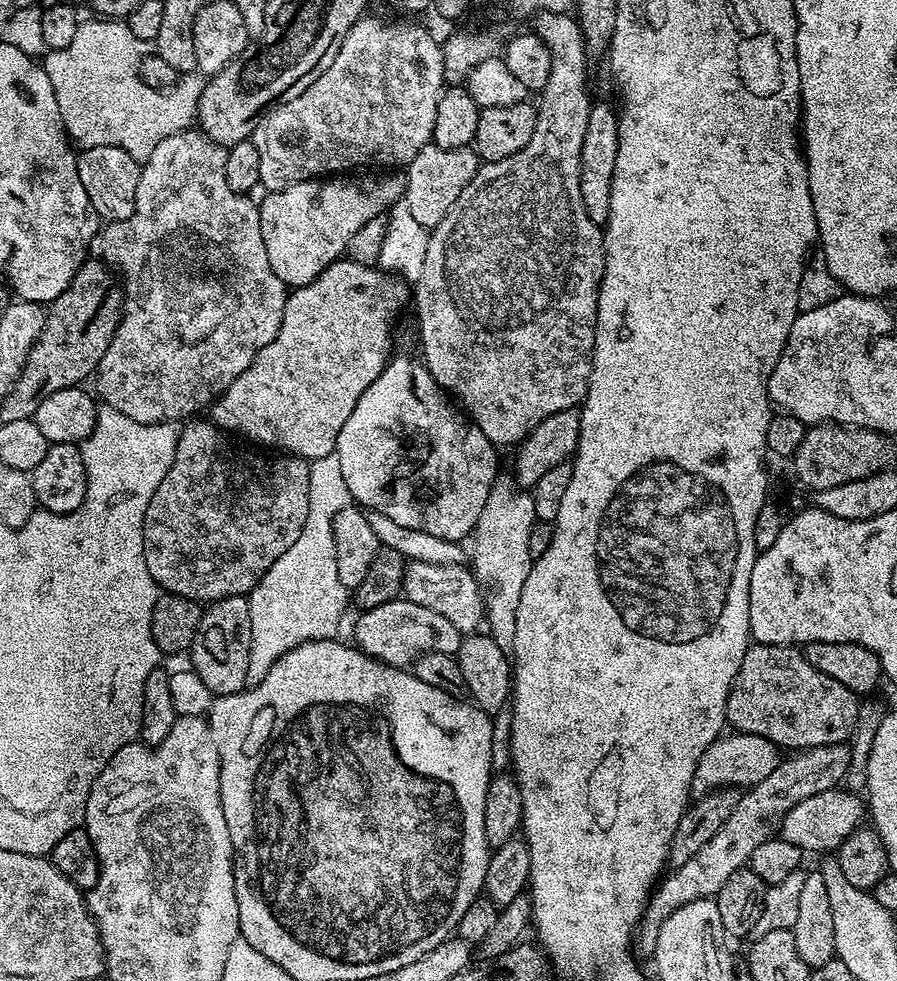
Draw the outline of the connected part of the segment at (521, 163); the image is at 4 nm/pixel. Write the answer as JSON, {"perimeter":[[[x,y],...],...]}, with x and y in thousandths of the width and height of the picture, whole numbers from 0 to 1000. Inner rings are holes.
{"perimeter":[[[599,12],[595,20],[598,20],[598,28],[595,28],[598,38],[612,49],[615,56],[612,82],[600,94],[602,106],[600,105],[598,110],[595,141],[591,141],[591,145],[586,145],[586,149],[582,149],[577,157],[569,157],[569,161],[536,166],[524,190],[520,190],[520,194],[511,198],[511,206],[502,210],[497,222],[493,222],[493,226],[488,226],[488,230],[480,238],[475,251],[470,279],[462,290],[462,310],[464,306],[464,326],[468,329],[468,355],[473,358],[473,363],[470,362],[473,374],[488,389],[491,396],[507,405],[512,415],[521,421],[526,431],[533,434],[533,438],[537,438],[537,442],[542,442],[542,446],[546,446],[546,451],[554,455],[579,454],[580,450],[595,438],[595,434],[613,426],[613,422],[622,422],[622,418],[635,418],[651,411],[660,380],[667,296],[673,278],[673,238],[670,229],[662,227],[658,222],[651,209],[651,199],[647,189],[649,145],[653,141],[653,124],[658,109],[658,101],[656,102],[658,58],[641,15],[633,12]]]}

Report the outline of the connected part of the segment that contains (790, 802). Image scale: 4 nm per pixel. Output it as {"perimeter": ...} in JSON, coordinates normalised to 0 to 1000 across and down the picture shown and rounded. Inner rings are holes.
{"perimeter":[[[944,757],[922,758],[915,762],[897,762],[882,768],[880,773],[871,774],[867,785],[863,785],[849,797],[838,800],[826,810],[823,822],[805,838],[805,846],[774,871],[774,875],[760,879],[760,883],[749,885],[732,900],[727,916],[722,918],[722,925],[718,927],[718,936],[713,939],[707,955],[707,970],[710,976],[730,976],[734,964],[734,948],[738,948],[738,940],[756,924],[765,924],[765,919],[775,917],[788,917],[798,914],[809,903],[814,891],[818,891],[824,885],[833,882],[834,876],[841,871],[849,858],[858,855],[856,843],[868,841],[877,828],[890,818],[905,812],[907,809],[916,809],[916,805],[925,805],[933,802],[936,794],[945,787],[950,779],[950,767]]]}

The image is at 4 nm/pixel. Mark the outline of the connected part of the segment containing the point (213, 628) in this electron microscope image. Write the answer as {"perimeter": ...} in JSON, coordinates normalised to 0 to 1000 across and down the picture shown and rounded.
{"perimeter":[[[275,608],[239,612],[224,623],[221,642],[212,662],[213,669],[213,684],[225,691],[237,710],[272,704],[276,697],[274,683],[279,679],[279,618]]]}

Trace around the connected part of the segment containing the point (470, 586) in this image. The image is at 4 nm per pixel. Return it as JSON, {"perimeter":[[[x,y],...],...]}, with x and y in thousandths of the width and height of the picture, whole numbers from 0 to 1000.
{"perimeter":[[[460,571],[450,580],[449,611],[466,614],[475,622],[485,622],[493,630],[502,630],[502,635],[514,646],[526,646],[541,635],[541,604],[537,596],[517,575],[486,577],[479,573]]]}

